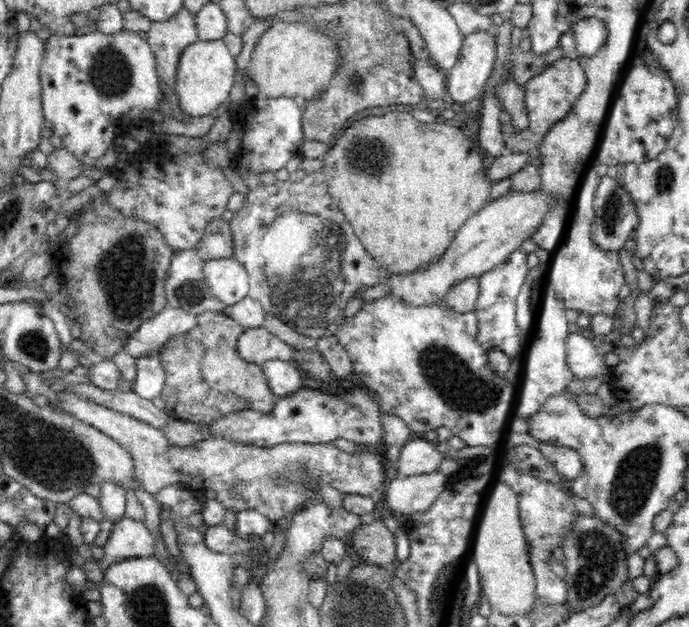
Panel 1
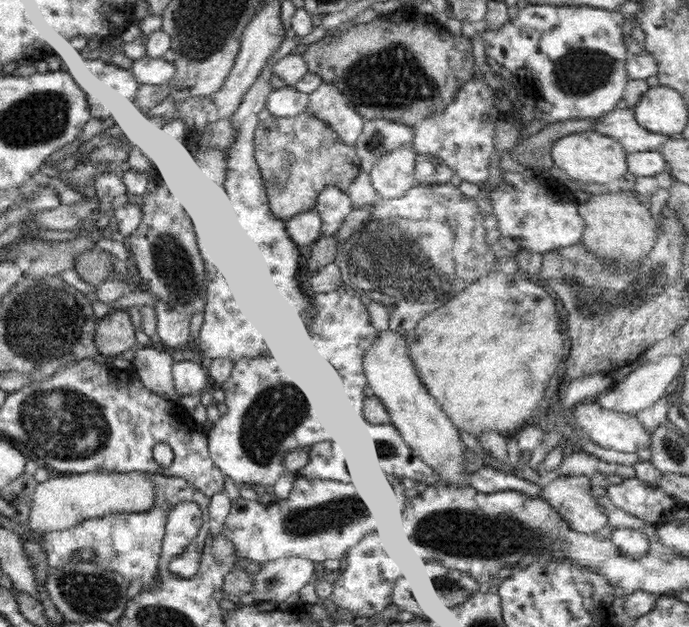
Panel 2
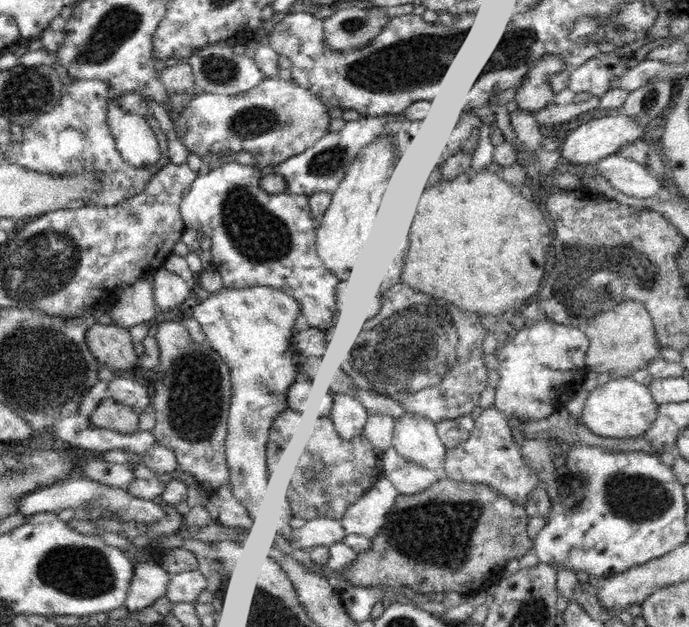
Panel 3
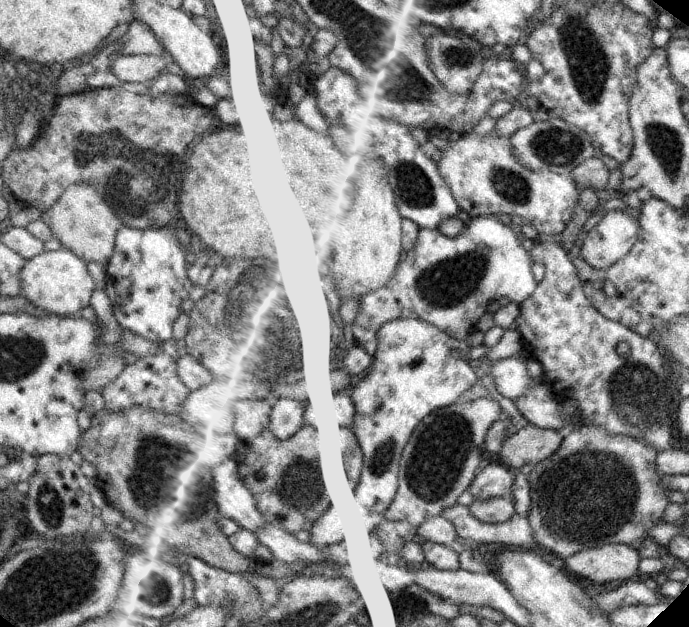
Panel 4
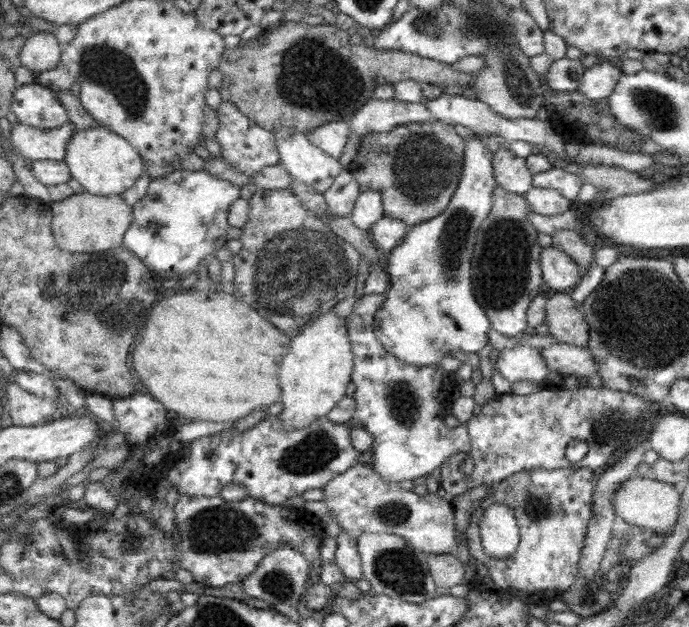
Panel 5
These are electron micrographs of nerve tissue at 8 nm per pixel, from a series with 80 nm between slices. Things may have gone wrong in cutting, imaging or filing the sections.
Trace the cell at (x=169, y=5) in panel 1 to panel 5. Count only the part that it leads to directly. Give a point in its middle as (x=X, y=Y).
(x=35, y=105)

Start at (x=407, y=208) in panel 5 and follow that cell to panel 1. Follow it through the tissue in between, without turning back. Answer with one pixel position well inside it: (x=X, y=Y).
(x=207, y=381)

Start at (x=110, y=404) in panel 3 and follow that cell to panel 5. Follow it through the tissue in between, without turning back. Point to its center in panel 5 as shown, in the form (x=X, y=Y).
(x=568, y=241)

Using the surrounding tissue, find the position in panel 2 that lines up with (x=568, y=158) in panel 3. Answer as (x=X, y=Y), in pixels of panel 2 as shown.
(x=591, y=419)

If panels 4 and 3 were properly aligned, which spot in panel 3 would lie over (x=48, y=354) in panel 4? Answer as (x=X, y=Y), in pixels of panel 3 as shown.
(x=596, y=476)

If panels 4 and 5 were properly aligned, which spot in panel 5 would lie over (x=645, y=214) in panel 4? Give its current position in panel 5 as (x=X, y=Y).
(x=510, y=570)

